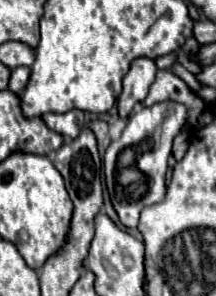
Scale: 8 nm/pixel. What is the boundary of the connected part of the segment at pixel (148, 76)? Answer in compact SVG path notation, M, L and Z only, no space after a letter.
M139 57L131 61L131 67L123 79L123 93L119 97L119 115L123 119L127 119L133 107L137 107L145 99L149 85L155 79L155 73L157 73L157 67L151 59Z

